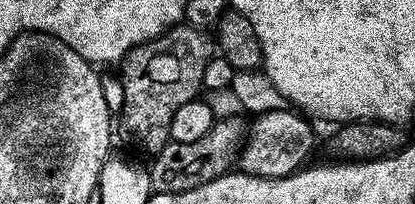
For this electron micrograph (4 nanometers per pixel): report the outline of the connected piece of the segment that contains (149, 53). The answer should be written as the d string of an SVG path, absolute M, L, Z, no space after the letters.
M184 23L162 31L153 41L135 46L119 65L119 78L123 87L123 107L119 120L126 139L131 144L138 145L143 152L149 153L148 155L155 155L164 145L168 145L171 118L174 117L175 111L179 111L179 107L183 107L183 103L194 100L200 94L197 92L202 92L203 71L214 56L214 38L206 30Z

